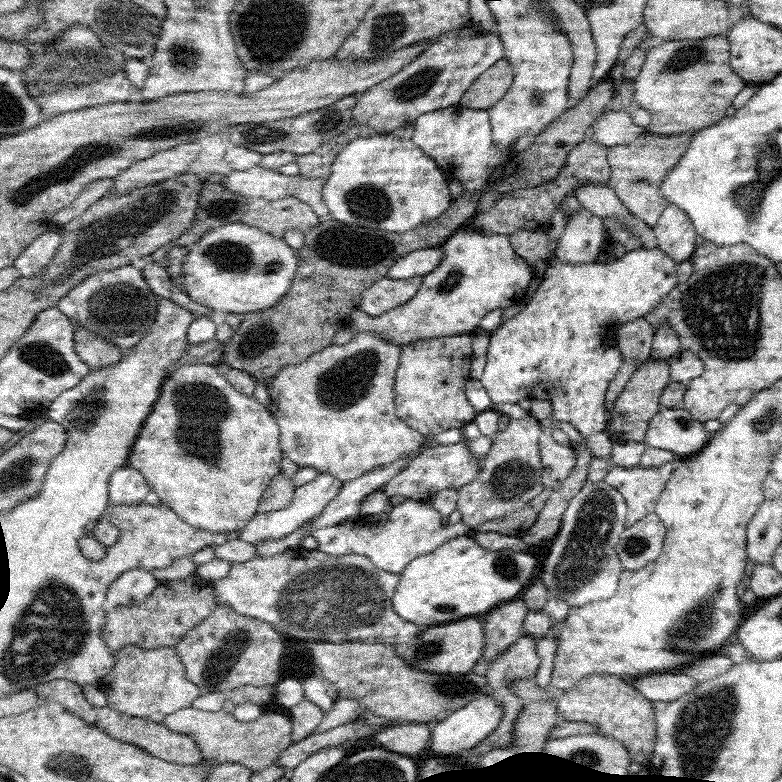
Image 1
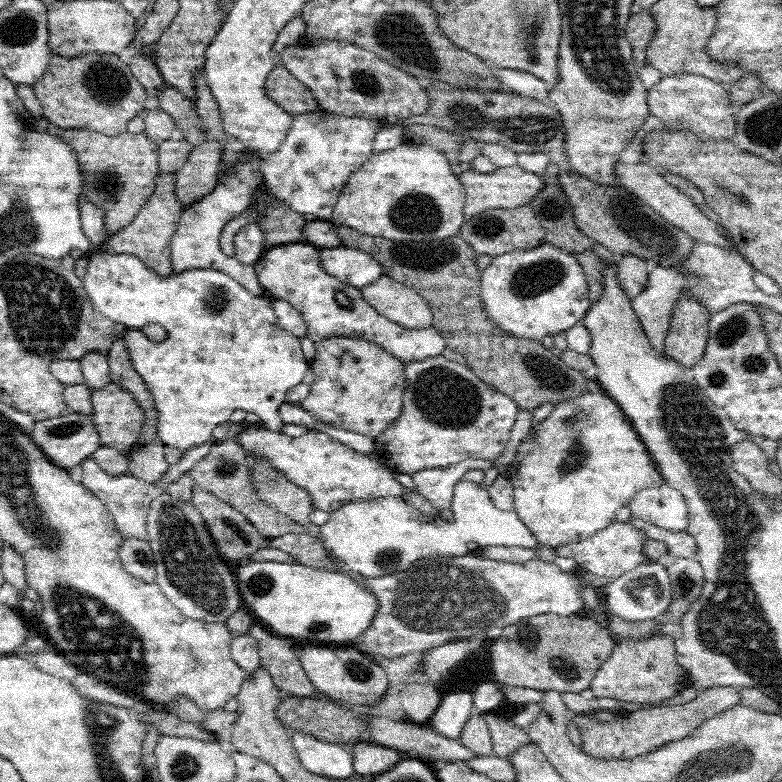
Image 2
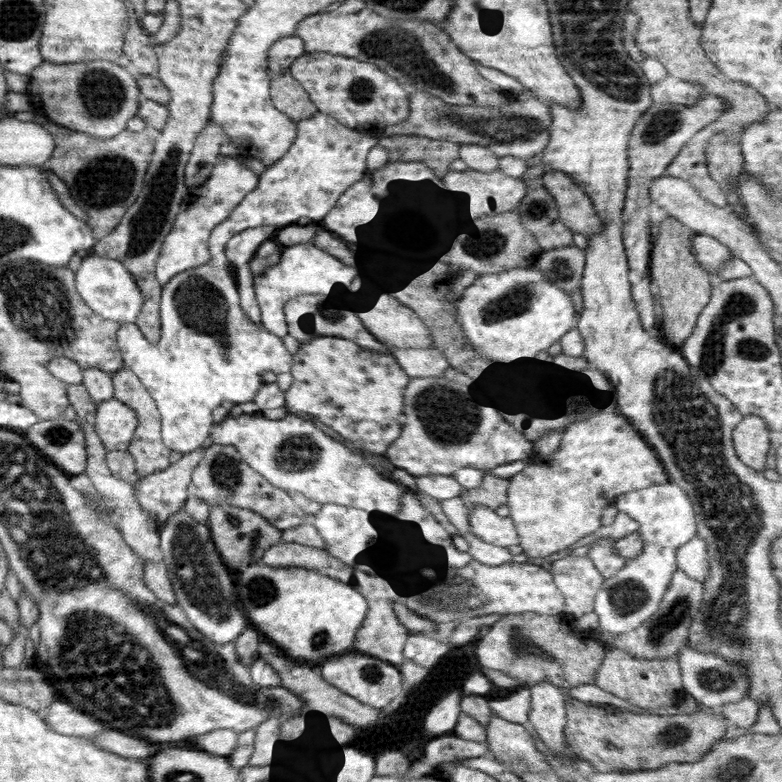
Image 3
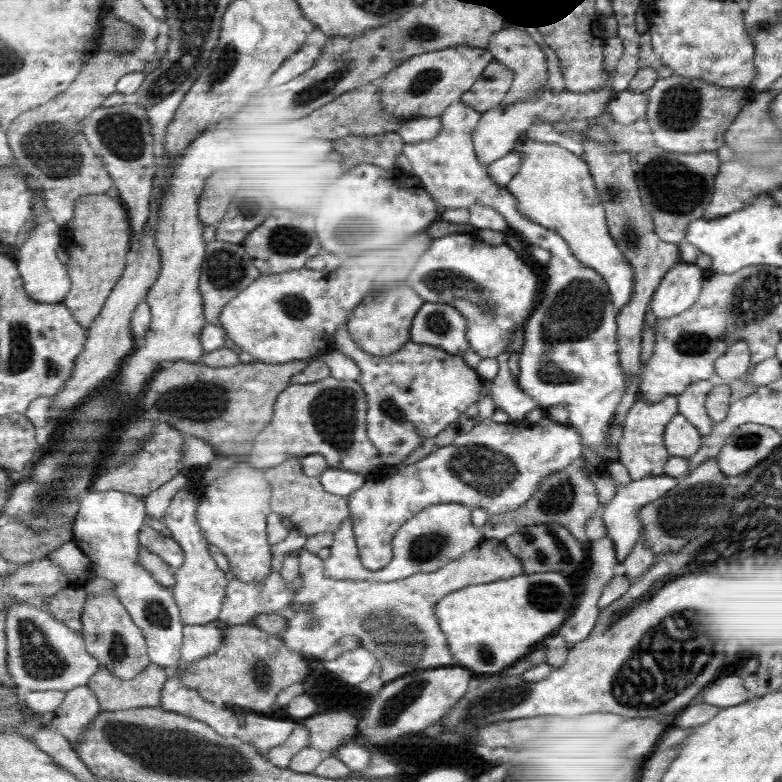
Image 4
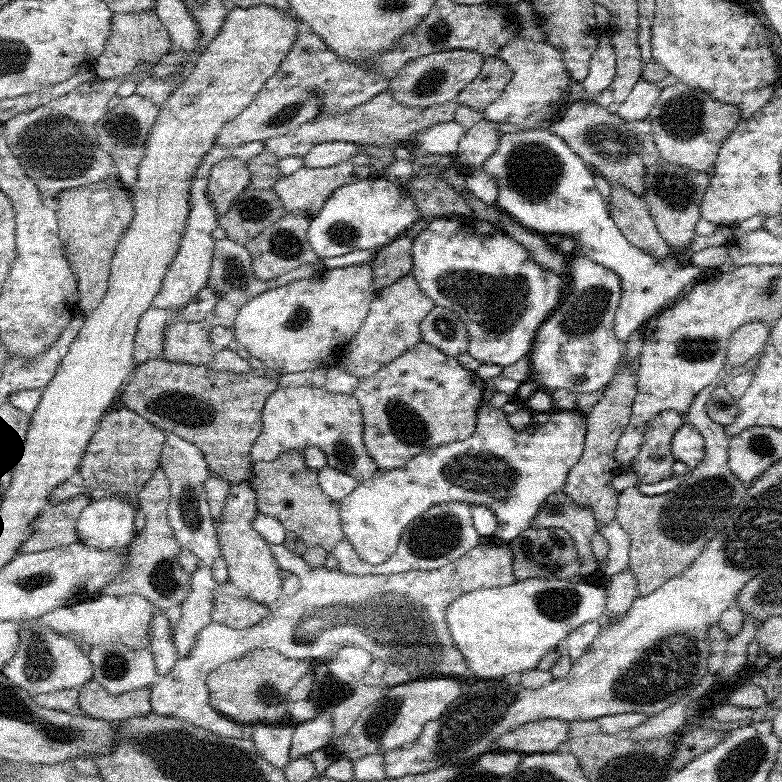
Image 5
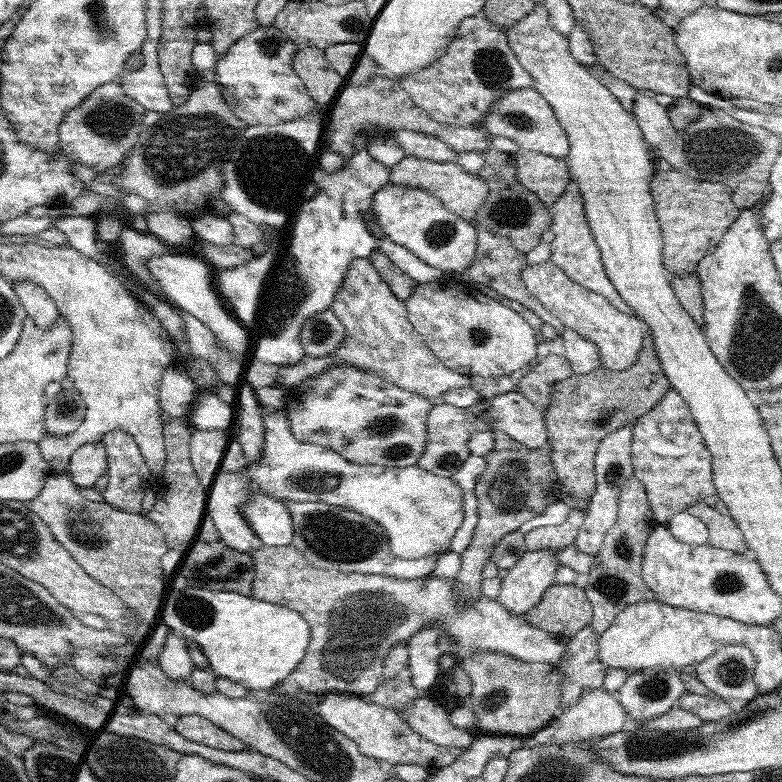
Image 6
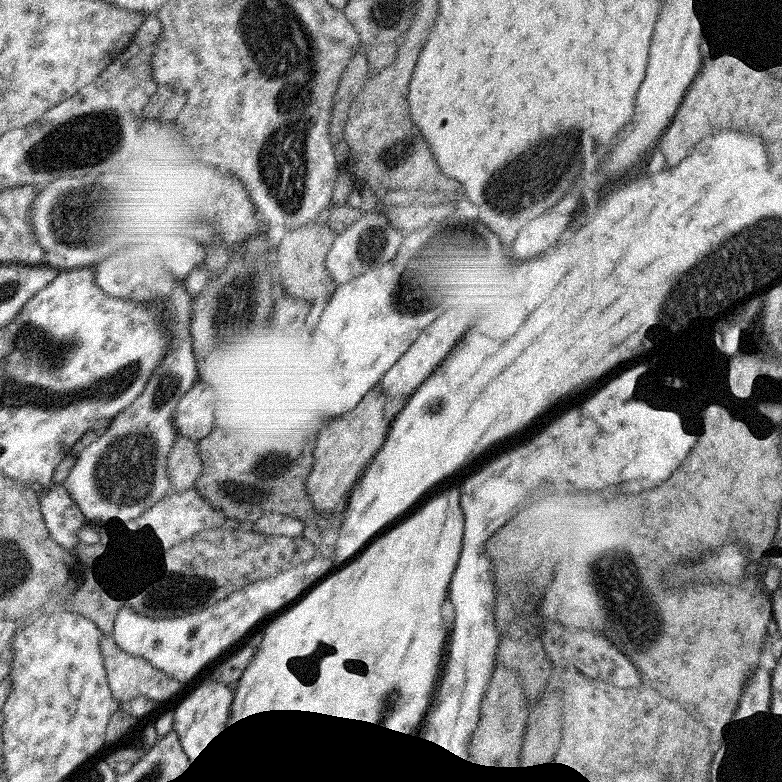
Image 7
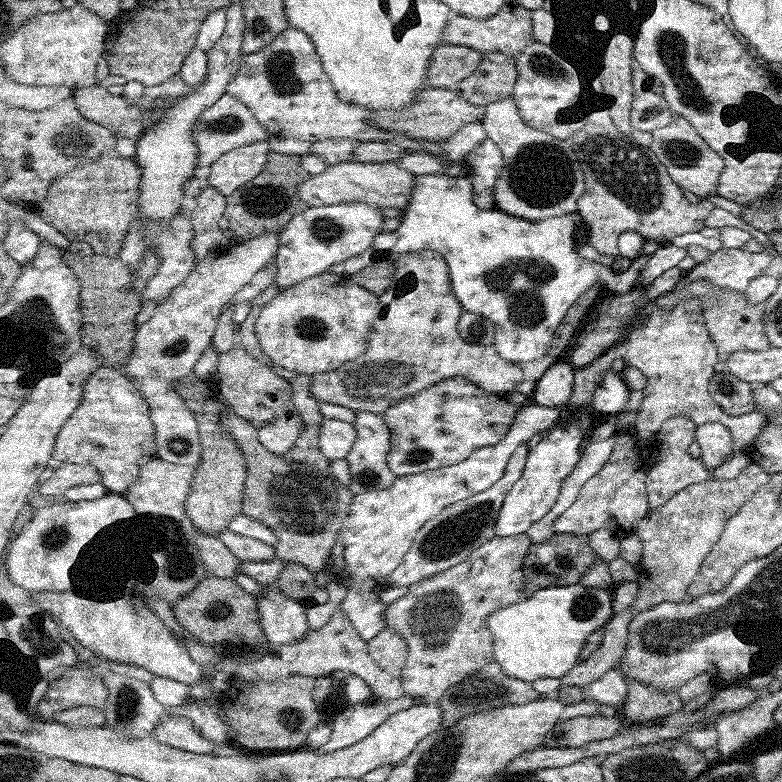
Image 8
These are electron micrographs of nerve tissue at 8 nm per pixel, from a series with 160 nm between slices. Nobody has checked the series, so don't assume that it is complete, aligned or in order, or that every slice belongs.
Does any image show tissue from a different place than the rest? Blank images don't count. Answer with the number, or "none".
7

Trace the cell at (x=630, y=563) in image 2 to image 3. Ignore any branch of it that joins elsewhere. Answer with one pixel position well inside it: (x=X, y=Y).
(x=603, y=552)

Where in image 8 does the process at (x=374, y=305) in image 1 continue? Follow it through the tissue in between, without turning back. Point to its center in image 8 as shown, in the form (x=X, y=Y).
(x=416, y=344)

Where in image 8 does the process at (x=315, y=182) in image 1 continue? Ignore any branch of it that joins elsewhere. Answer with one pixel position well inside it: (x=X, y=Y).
(x=382, y=184)

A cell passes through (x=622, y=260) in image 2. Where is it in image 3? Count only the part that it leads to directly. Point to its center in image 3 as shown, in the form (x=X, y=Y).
(x=657, y=139)

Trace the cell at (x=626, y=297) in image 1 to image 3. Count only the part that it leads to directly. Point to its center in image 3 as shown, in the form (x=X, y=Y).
(x=209, y=350)

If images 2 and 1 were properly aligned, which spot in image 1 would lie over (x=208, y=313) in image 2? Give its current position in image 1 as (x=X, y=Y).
(x=567, y=315)

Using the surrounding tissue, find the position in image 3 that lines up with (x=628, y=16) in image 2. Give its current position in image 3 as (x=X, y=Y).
(x=627, y=9)

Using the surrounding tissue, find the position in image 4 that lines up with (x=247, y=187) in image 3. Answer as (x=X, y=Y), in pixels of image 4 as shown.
(x=525, y=183)

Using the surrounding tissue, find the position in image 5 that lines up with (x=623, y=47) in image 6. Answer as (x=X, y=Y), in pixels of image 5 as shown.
(x=162, y=42)

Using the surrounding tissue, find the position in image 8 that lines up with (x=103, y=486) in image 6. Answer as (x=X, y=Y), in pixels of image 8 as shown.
(x=689, y=454)

